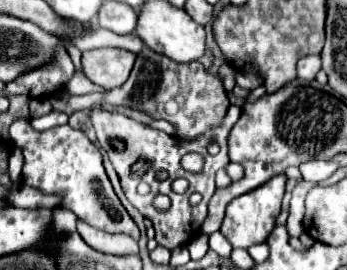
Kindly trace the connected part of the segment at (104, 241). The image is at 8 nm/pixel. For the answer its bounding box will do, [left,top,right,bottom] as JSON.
[77,220,139,254]

